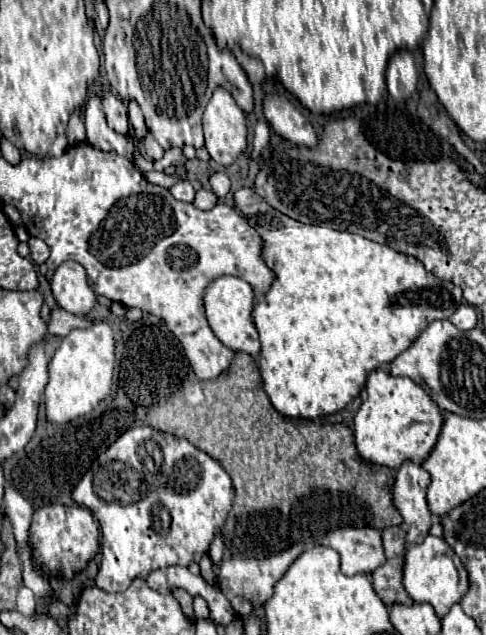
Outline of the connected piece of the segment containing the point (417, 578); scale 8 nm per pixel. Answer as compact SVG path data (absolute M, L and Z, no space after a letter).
M427 535L423 543L407 547L407 551L405 551L403 587L415 603L433 605L437 617L441 619L449 611L449 607L459 603L461 597L465 595L467 577L465 577L463 571L459 571L459 567L455 563L455 553L451 551L451 547L441 537Z

